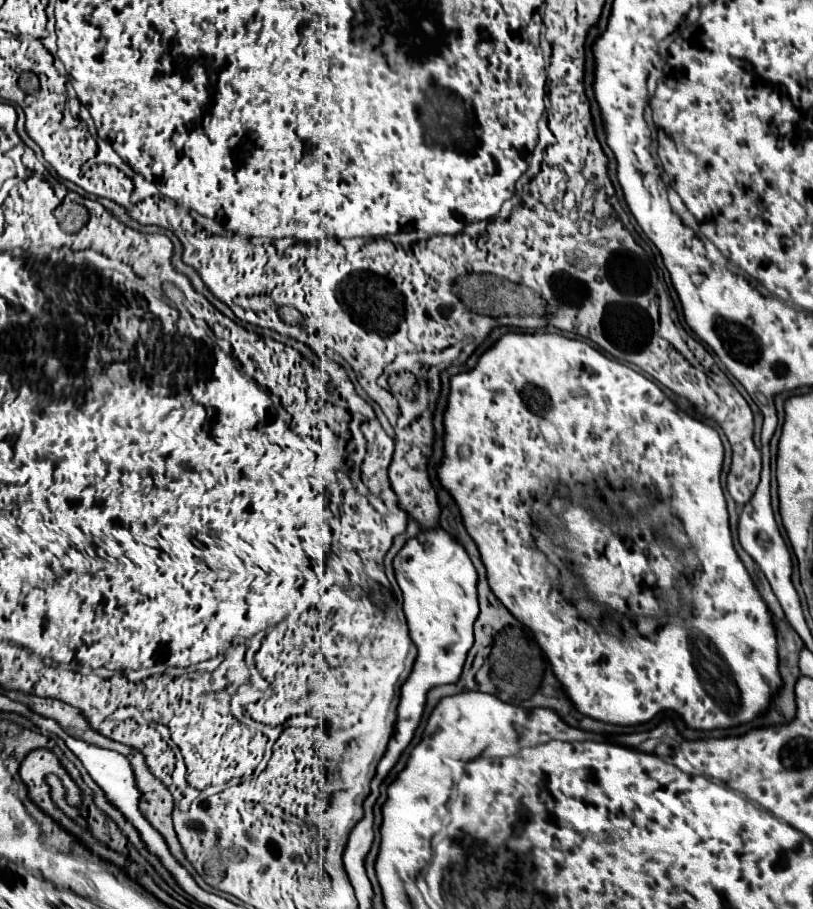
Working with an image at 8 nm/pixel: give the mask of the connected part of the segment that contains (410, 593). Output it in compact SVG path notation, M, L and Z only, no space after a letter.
M443 529L433 531L421 531L415 539L409 539L405 547L397 553L395 561L395 577L403 591L403 611L407 617L409 633L413 643L417 645L417 659L413 665L413 671L405 685L401 687L401 701L397 707L397 721L395 731L389 741L387 753L379 761L377 775L371 783L371 793L365 799L365 817L355 825L355 829L349 835L349 843L345 847L345 869L363 867L363 859L367 857L371 849L371 837L373 837L373 805L379 797L379 785L389 775L393 765L399 761L401 753L413 739L413 733L421 721L425 697L431 687L445 685L445 683L457 683L463 663L467 659L467 653L473 645L473 623L479 615L479 603L477 603L477 573L473 563L469 561L469 555L465 549L451 539L449 533Z

